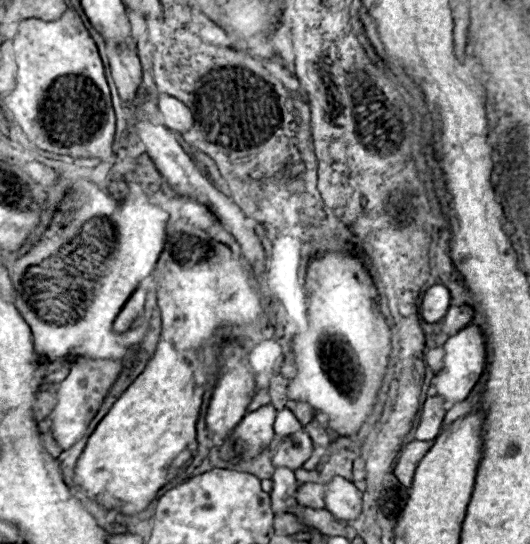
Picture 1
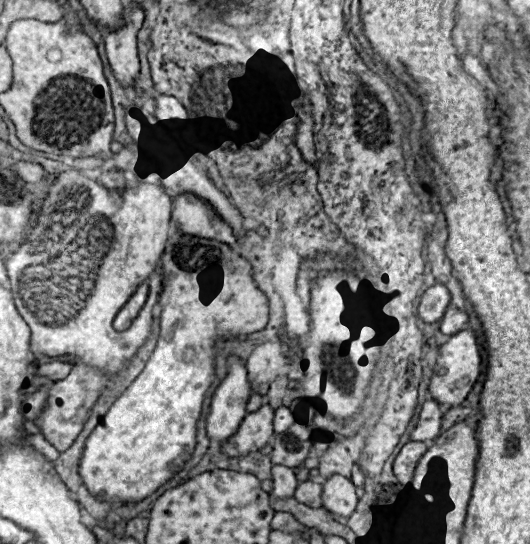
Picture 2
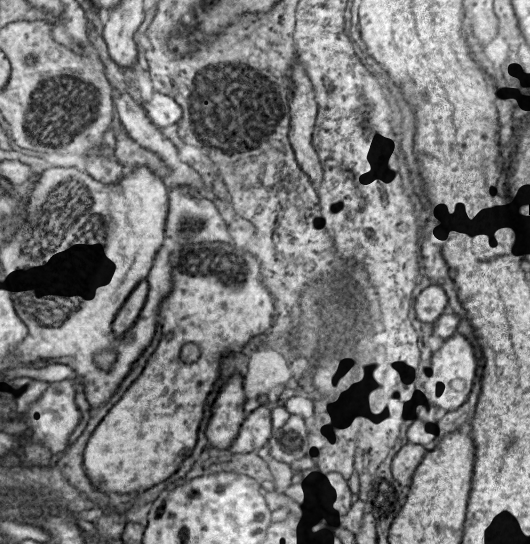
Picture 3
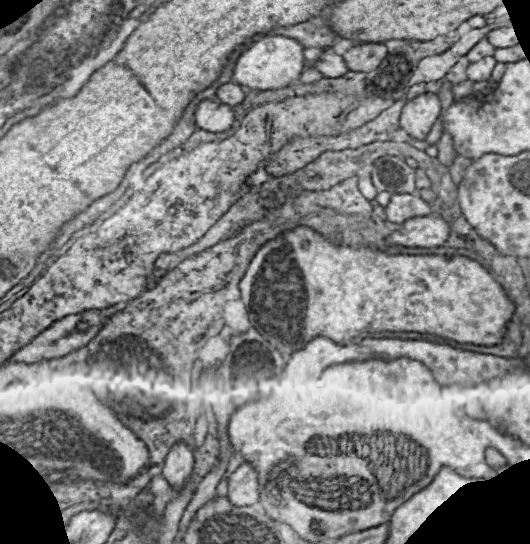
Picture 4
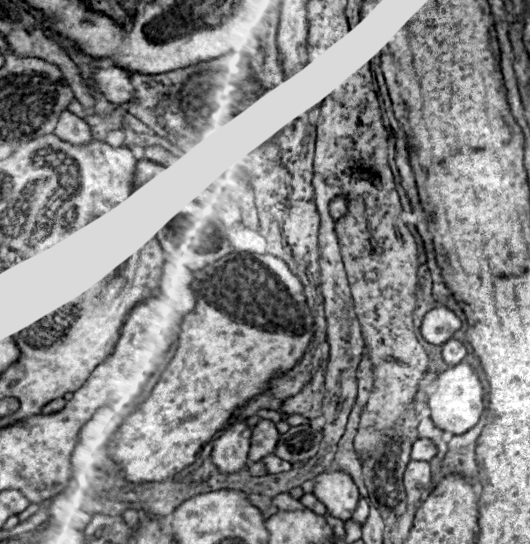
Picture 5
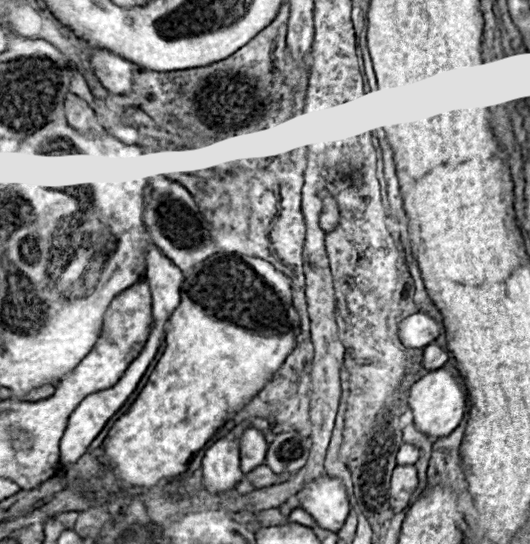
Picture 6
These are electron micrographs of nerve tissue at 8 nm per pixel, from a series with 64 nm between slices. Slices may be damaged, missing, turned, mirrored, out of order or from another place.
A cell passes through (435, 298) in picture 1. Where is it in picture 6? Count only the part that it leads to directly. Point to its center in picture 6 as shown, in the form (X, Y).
(416, 332)

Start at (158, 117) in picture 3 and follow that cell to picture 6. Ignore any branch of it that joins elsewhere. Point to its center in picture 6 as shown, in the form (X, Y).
(117, 76)

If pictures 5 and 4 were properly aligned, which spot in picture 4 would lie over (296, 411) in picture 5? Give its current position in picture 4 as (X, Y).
(364, 196)

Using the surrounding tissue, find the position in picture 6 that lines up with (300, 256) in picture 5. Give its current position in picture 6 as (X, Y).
(287, 260)

